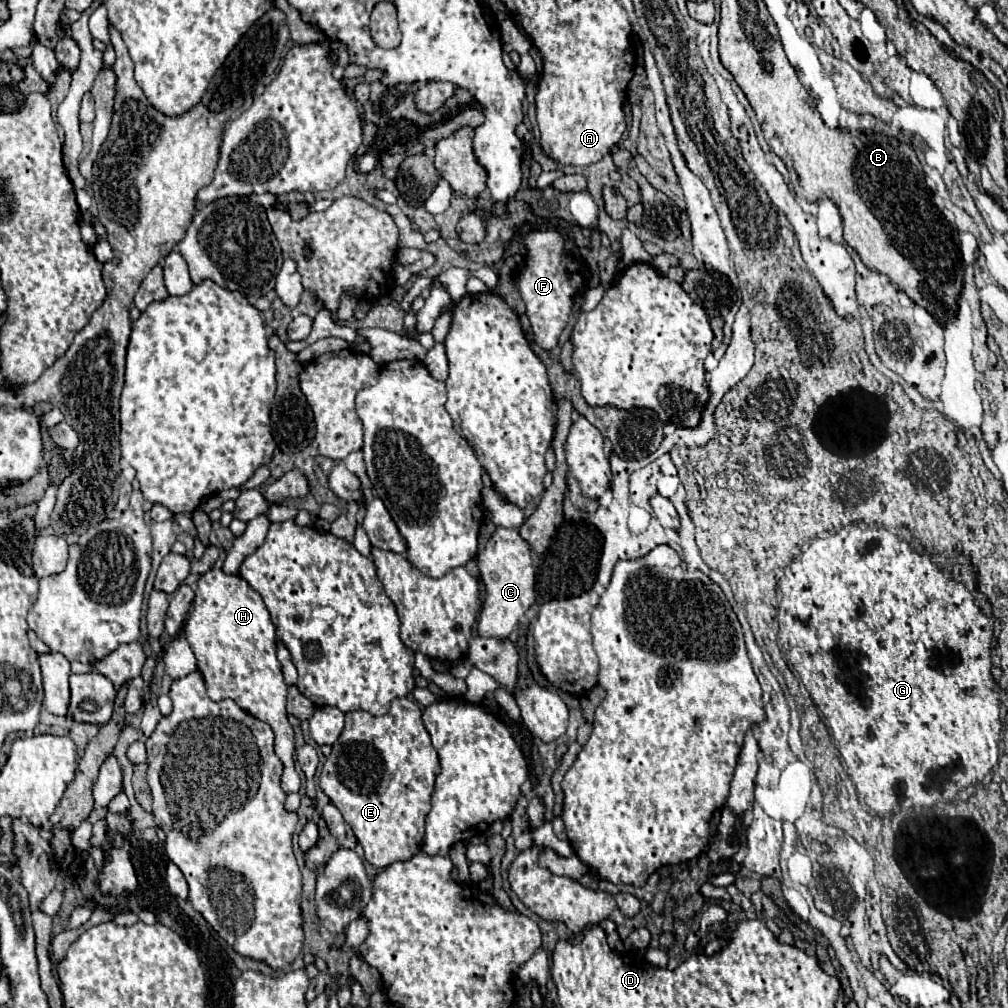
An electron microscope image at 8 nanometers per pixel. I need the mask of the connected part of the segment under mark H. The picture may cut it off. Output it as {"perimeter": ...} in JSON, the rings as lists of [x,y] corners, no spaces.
{"perimeter":[[[210,570],[206,572],[200,580],[198,580],[198,590],[196,590],[196,598],[194,598],[194,606],[192,612],[186,620],[186,630],[184,636],[188,640],[188,644],[192,646],[196,658],[198,658],[198,670],[204,676],[206,682],[206,690],[208,696],[214,702],[220,700],[234,700],[242,710],[250,712],[252,716],[256,716],[258,720],[266,722],[272,726],[274,734],[276,734],[276,754],[284,764],[284,774],[282,774],[282,790],[286,794],[298,792],[300,790],[300,776],[294,770],[294,760],[292,760],[292,752],[294,752],[294,732],[292,726],[288,724],[286,718],[286,684],[282,680],[282,668],[280,662],[276,658],[276,630],[274,624],[270,620],[270,614],[260,598],[260,594],[240,576],[236,574],[224,574],[222,570]]]}

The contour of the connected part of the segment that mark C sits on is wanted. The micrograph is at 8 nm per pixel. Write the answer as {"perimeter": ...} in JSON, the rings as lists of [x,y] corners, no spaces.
{"perimeter":[[[496,528],[476,562],[486,588],[486,598],[478,618],[478,636],[508,638],[520,618],[534,604],[534,560],[530,544],[514,528]]]}

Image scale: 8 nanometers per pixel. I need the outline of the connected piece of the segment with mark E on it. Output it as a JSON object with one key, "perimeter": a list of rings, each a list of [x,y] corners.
{"perimeter":[[[404,696],[396,698],[390,712],[384,716],[372,716],[364,710],[346,714],[346,728],[334,742],[332,754],[324,762],[318,784],[354,830],[360,846],[364,848],[366,862],[378,870],[384,870],[392,862],[410,860],[414,854],[418,854],[424,842],[424,820],[430,812],[430,796],[438,770],[438,754],[422,724],[422,710],[412,696]]]}

